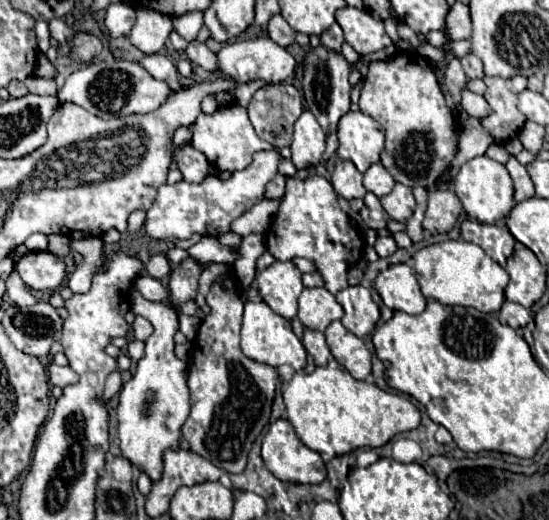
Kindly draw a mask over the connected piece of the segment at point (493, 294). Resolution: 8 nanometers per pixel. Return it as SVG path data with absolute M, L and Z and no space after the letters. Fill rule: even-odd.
M448 239L422 247L414 253L414 271L424 297L436 299L444 305L474 307L482 313L496 313L502 307L504 289L510 281L508 273L496 261L492 261L478 245L462 239Z

